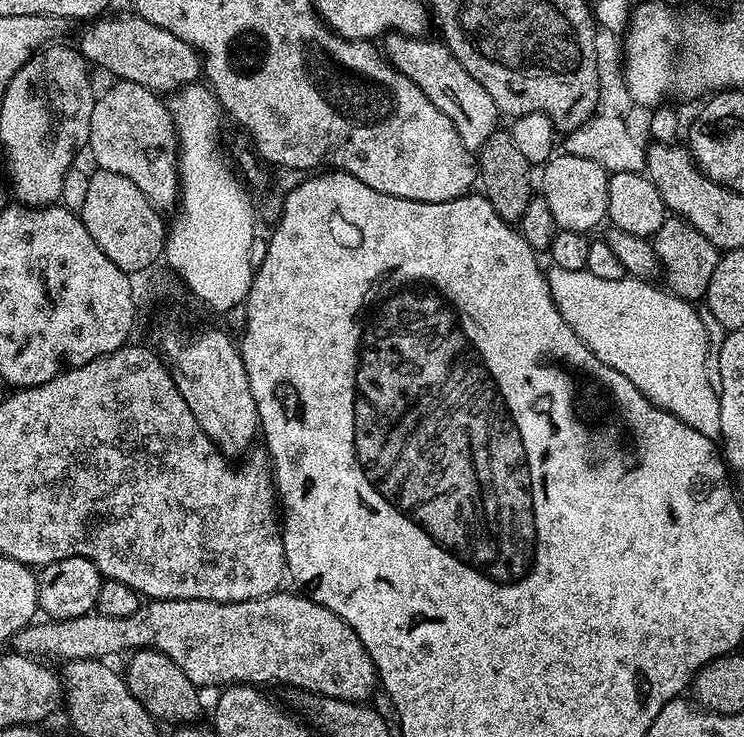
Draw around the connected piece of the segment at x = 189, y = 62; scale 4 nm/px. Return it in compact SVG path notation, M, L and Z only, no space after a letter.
M135 14L110 17L89 23L80 36L78 50L91 65L104 68L114 74L115 79L136 82L157 94L179 91L201 77L203 63L199 52L177 35Z

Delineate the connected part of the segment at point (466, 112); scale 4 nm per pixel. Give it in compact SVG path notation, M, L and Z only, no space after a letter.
M389 32L383 37L382 51L391 64L396 67L406 78L410 78L450 118L458 138L462 138L464 145L470 150L478 150L490 138L492 132L497 131L498 113L494 106L494 98L466 74L462 62L454 58L452 51L439 39L421 38L418 36L404 36L401 32Z

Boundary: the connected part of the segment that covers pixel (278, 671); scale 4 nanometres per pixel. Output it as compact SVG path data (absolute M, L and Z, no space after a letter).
M277 590L271 592L268 596L262 598L254 598L246 602L214 602L213 600L148 600L141 603L138 610L134 610L134 614L130 614L130 618L110 618L109 616L101 616L99 614L89 614L79 616L78 618L70 618L69 620L53 620L45 619L45 624L41 622L33 622L28 627L22 629L12 637L10 644L15 651L22 656L31 656L33 658L48 658L44 656L61 656L61 661L70 660L98 660L101 658L112 658L115 652L120 652L123 648L127 650L139 650L142 648L156 648L162 654L166 654L166 658L170 658L170 662L175 662L182 669L182 674L186 674L186 678L190 678L190 682L194 682L197 688L207 690L207 688L219 689L221 686L231 686L233 684L251 684L253 686L268 686L271 680L277 680L280 684L289 684L287 687L292 690L303 690L305 692L314 692L317 696L329 696L330 698L338 698L339 700L354 700L364 702L369 699L377 691L378 677L376 675L376 667L370 658L370 654L366 654L366 646L362 646L362 638L358 638L358 634L348 623L342 618L338 618L338 614L334 614L330 610L326 610L326 606L322 606L318 602L314 602L312 597L307 594L299 594L295 596L292 592L284 592L285 590Z

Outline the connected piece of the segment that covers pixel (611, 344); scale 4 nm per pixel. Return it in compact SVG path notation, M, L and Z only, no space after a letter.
M549 267L546 272L550 294L554 298L554 306L558 306L558 314L566 318L570 330L578 334L578 338L606 366L618 370L651 404L665 408L680 421L686 422L699 433L715 439L721 432L720 397L715 385L710 382L710 368L706 366L708 354L708 332L701 316L693 309L689 301L685 301L663 287L655 288L652 282L644 278L624 275L622 278L597 278L587 268L582 270L562 270Z

